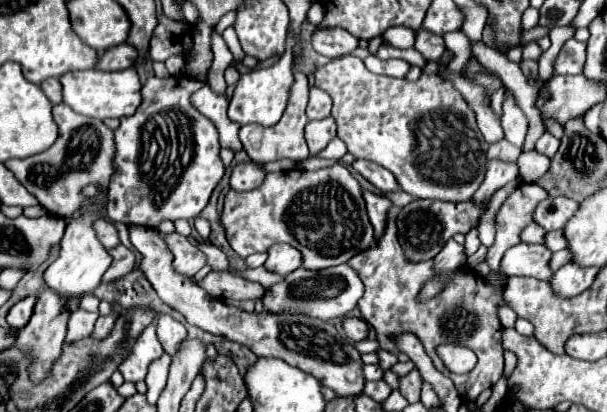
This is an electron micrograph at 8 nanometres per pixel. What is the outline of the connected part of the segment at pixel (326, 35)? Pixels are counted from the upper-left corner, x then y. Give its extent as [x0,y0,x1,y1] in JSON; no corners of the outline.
[311,26,359,58]

